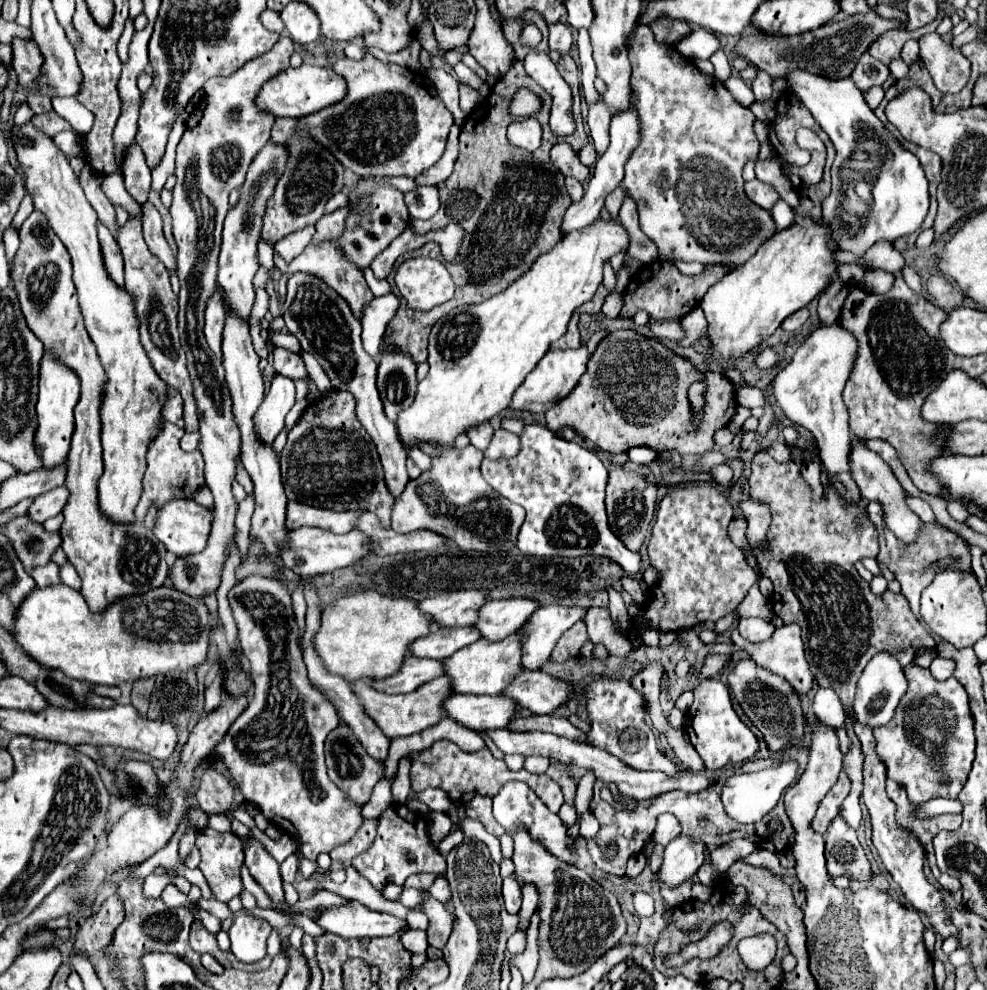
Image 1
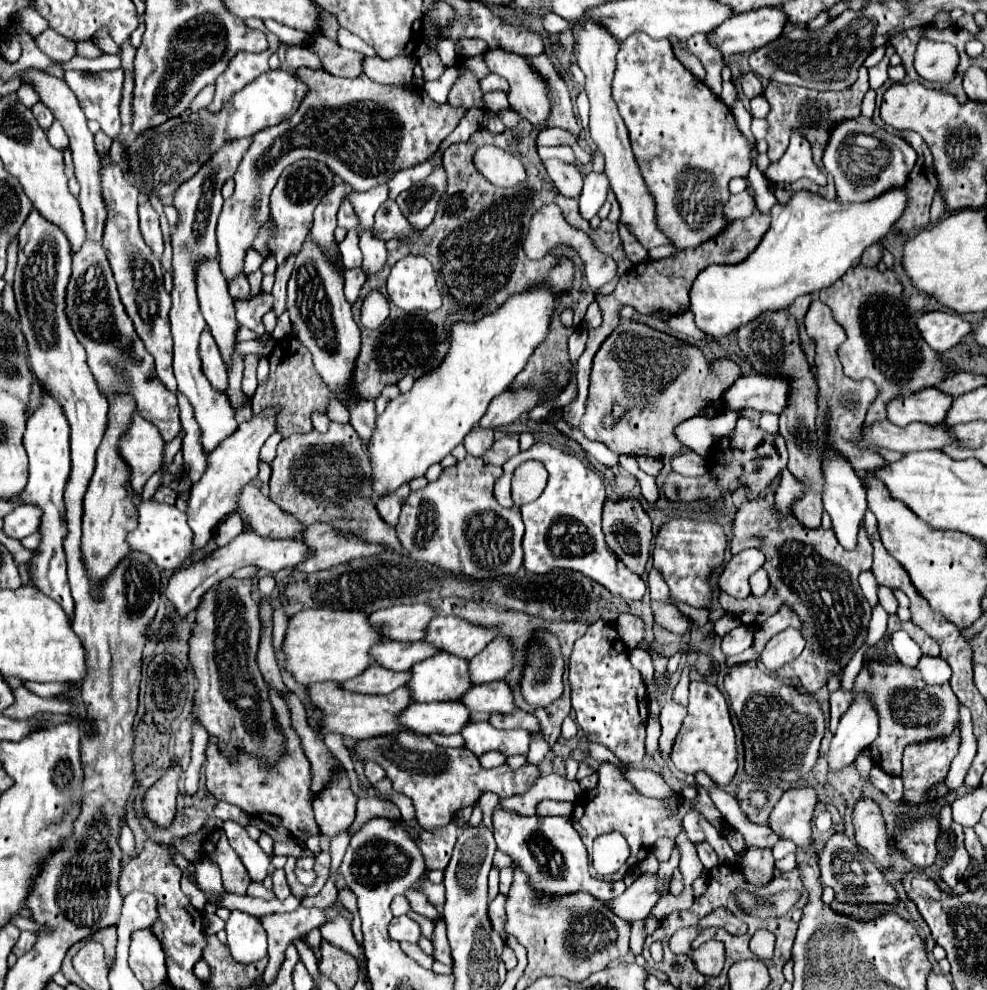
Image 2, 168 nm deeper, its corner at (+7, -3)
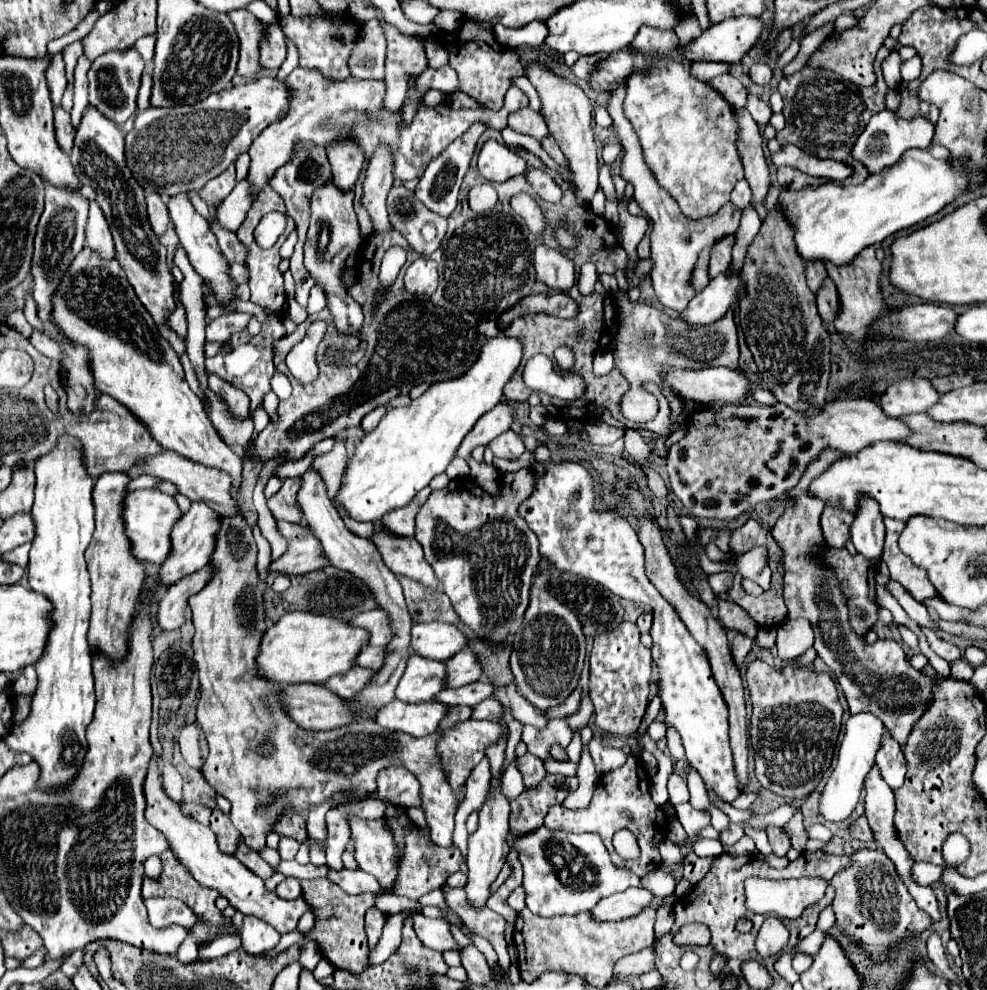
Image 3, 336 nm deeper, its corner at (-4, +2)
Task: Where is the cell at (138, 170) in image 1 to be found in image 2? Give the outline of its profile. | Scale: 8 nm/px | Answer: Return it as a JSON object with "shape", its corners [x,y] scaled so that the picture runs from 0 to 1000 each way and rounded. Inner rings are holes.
{"shape":[[[67,72],[67,84],[73,88],[75,96],[81,102],[81,108],[87,120],[97,120],[103,132],[118,140],[122,132],[122,94],[126,72],[101,72],[101,74],[83,74],[83,72]]]}

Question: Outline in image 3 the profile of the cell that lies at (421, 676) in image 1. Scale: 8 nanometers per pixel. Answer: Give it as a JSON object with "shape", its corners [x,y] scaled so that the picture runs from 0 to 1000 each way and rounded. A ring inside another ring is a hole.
{"shape":[[[360,673],[360,677],[354,677],[352,681],[333,685],[329,693],[345,705],[360,705],[360,701],[364,701],[364,697],[368,697],[368,693],[372,693],[380,681],[380,677],[368,677],[366,673]]]}

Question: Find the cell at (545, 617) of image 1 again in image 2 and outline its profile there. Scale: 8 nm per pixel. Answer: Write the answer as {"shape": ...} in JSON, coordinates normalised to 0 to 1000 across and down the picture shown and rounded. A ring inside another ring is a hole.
{"shape":[[[503,643],[501,647],[496,647],[488,660],[484,660],[474,668],[478,692],[507,688],[515,682],[517,676],[519,676],[519,656],[515,645],[511,643]]]}

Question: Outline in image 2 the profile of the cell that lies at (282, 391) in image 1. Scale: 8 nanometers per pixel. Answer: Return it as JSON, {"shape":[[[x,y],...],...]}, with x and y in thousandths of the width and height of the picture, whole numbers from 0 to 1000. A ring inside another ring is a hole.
{"shape":[[[272,413],[267,415],[267,419],[257,419],[253,425],[241,429],[241,433],[233,441],[229,441],[217,456],[209,460],[209,476],[203,482],[203,486],[195,490],[188,506],[190,530],[197,538],[195,561],[207,555],[209,548],[217,542],[221,528],[229,520],[239,516],[239,508],[235,508],[235,504],[239,504],[239,496],[243,496],[243,492],[247,492],[261,480],[261,458],[267,445],[278,437],[278,431],[280,431],[278,421],[280,421],[280,413]]]}

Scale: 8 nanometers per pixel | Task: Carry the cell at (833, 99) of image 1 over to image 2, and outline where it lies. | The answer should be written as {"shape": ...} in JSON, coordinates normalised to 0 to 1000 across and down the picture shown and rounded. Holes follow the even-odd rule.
{"shape":[[[871,116],[869,120],[851,124],[851,128],[843,132],[833,163],[837,173],[845,177],[849,201],[861,205],[867,201],[886,201],[900,193],[900,189],[916,187],[928,165],[928,153],[914,138],[900,134],[883,120]]]}

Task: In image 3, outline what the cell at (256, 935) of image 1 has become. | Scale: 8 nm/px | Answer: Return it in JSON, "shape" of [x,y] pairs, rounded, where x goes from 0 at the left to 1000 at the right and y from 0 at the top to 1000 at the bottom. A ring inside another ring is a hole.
{"shape":[[[248,925],[244,935],[244,949],[246,949],[248,962],[258,966],[268,964],[281,956],[283,947],[285,943],[277,935],[271,935],[271,931],[266,931],[264,927]]]}

